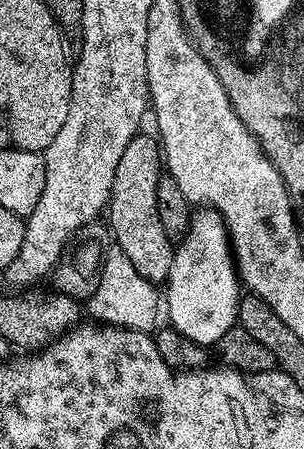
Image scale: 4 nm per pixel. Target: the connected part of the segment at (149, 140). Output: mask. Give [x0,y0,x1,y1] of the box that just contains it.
[106,132,174,284]

